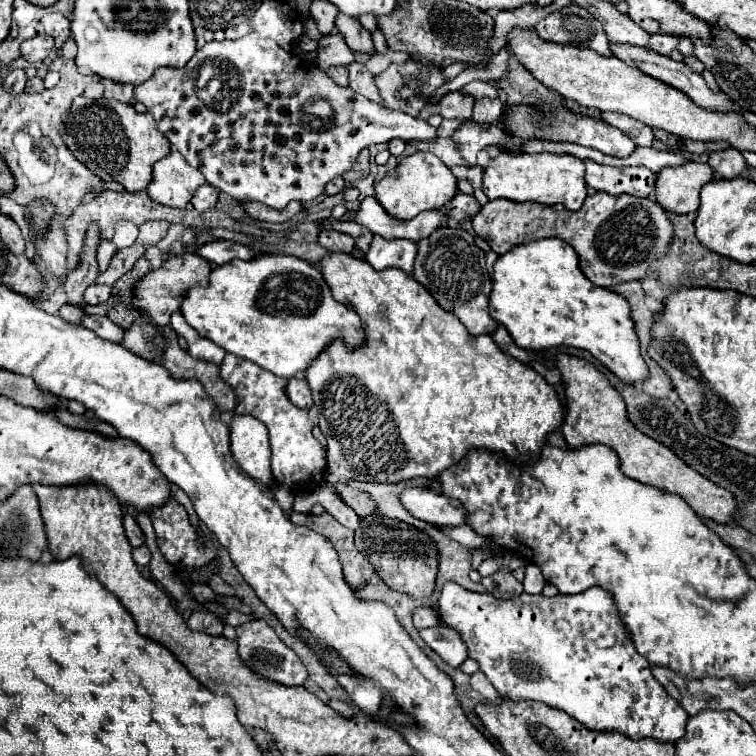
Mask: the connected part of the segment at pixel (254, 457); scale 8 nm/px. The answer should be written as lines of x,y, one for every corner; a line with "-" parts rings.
234,415
230,423
230,439
232,457
242,467
242,471
264,485
272,485
272,449
266,425
250,415

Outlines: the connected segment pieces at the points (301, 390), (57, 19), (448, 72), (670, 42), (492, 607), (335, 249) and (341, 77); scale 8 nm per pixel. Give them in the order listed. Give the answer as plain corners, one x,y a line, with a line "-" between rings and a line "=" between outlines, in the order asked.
294,377
288,381
286,385
286,393
290,397
290,401
296,405
296,407
302,407
302,409
310,409
314,405
312,401
312,391
306,383
304,377
=
54,13
52,17
48,17
48,19
44,21
44,31
46,31
50,37
54,37
56,47
60,49
62,43
70,37
70,21
68,21
62,13
=
462,61
451,63
443,70
444,81
446,81
446,83
450,83
450,81
464,70
466,70
466,63
462,63
=
652,35
650,37
650,47
654,47
654,51
662,53
662,55
670,55
672,49
678,47
678,37
670,37
670,35
=
446,583
440,591
438,613
444,625
454,627
462,635
468,655
478,661
480,671
502,697
542,701
566,711
588,729
618,731
630,739
652,737
658,741
678,741
686,733
686,711
654,679
650,663
638,655
630,631
622,625
612,593
602,587
590,587
578,595
546,597
522,593
512,599
496,599
492,593
472,593
456,583
=
320,231
318,243
328,251
328,253
352,253
354,249
354,239
342,233
334,231
=
332,67
332,69
328,69
326,71
328,73
328,77
334,81
334,83
338,83
340,87
348,87
348,69
346,67

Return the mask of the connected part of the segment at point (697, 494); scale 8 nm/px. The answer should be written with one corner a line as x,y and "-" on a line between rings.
560,353
558,369
562,373
568,397
566,421
562,425
562,435
570,449
580,449
584,445
608,445
612,447
622,463
624,475
636,479
644,485
656,487
660,491
678,493
702,519
712,519
718,523
734,523
738,515
738,507
734,495
704,475
698,475
692,467
686,467
682,459
678,459
666,445
642,435
628,419
624,399
610,385
602,371
598,371
592,363

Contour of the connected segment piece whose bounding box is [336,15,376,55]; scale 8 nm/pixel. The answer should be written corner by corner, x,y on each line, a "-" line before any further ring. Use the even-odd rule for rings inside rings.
338,15
336,29
342,33
342,37
352,47
352,51
366,53
366,55
376,53
374,43
372,43
372,35
360,25
358,19
348,19
348,15

